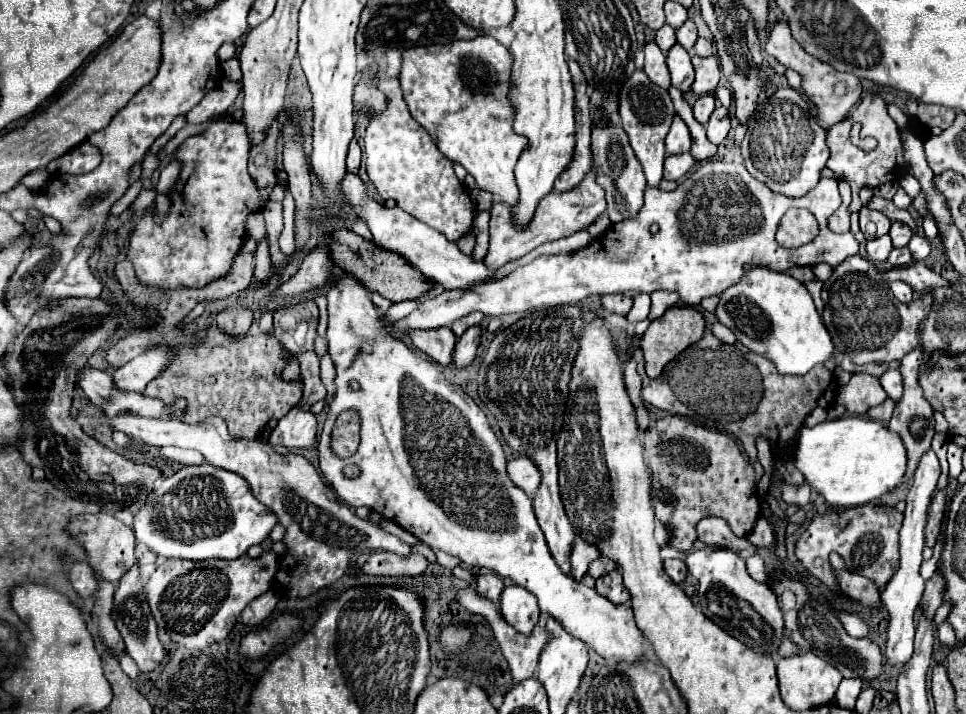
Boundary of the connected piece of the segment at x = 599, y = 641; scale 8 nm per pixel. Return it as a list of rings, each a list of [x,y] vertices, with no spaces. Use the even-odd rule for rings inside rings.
[[[347,272],[335,276],[327,290],[327,302],[327,344],[337,376],[335,394],[327,404],[329,412],[317,450],[319,468],[341,500],[353,508],[367,506],[385,520],[397,522],[401,528],[419,538],[419,542],[457,556],[469,566],[493,570],[501,578],[507,578],[513,584],[529,590],[537,598],[541,614],[557,620],[571,636],[585,642],[599,656],[627,662],[645,658],[643,634],[635,624],[633,610],[623,604],[613,604],[601,594],[595,594],[593,588],[571,580],[555,564],[535,520],[531,498],[523,490],[515,488],[505,472],[505,452],[499,438],[487,424],[485,412],[459,386],[451,384],[433,362],[421,358],[417,350],[385,332],[385,322],[371,302],[371,292],[367,292],[367,286],[363,286],[355,276]],[[349,380],[357,380],[359,390],[351,390],[347,386]],[[343,410],[355,410],[361,418],[361,444],[347,460],[337,458],[329,448],[333,424]],[[345,464],[357,464],[361,470],[359,478],[343,478],[341,470]]]

